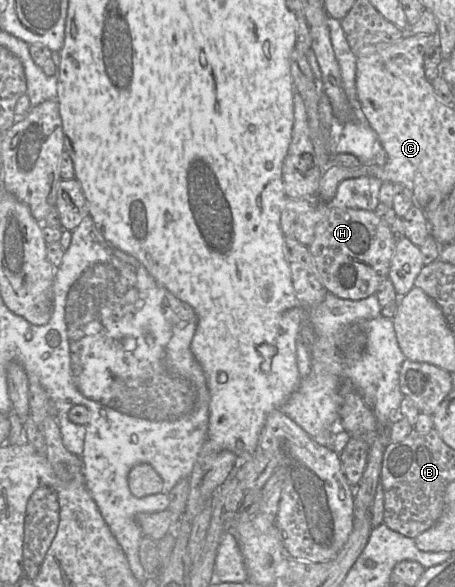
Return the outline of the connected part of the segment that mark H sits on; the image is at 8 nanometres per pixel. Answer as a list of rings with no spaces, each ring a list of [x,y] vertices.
[[[330,207],[326,217],[318,224],[309,251],[328,292],[342,299],[361,300],[376,294],[379,285],[389,278],[391,260],[397,242],[386,224],[374,211],[353,208]]]

